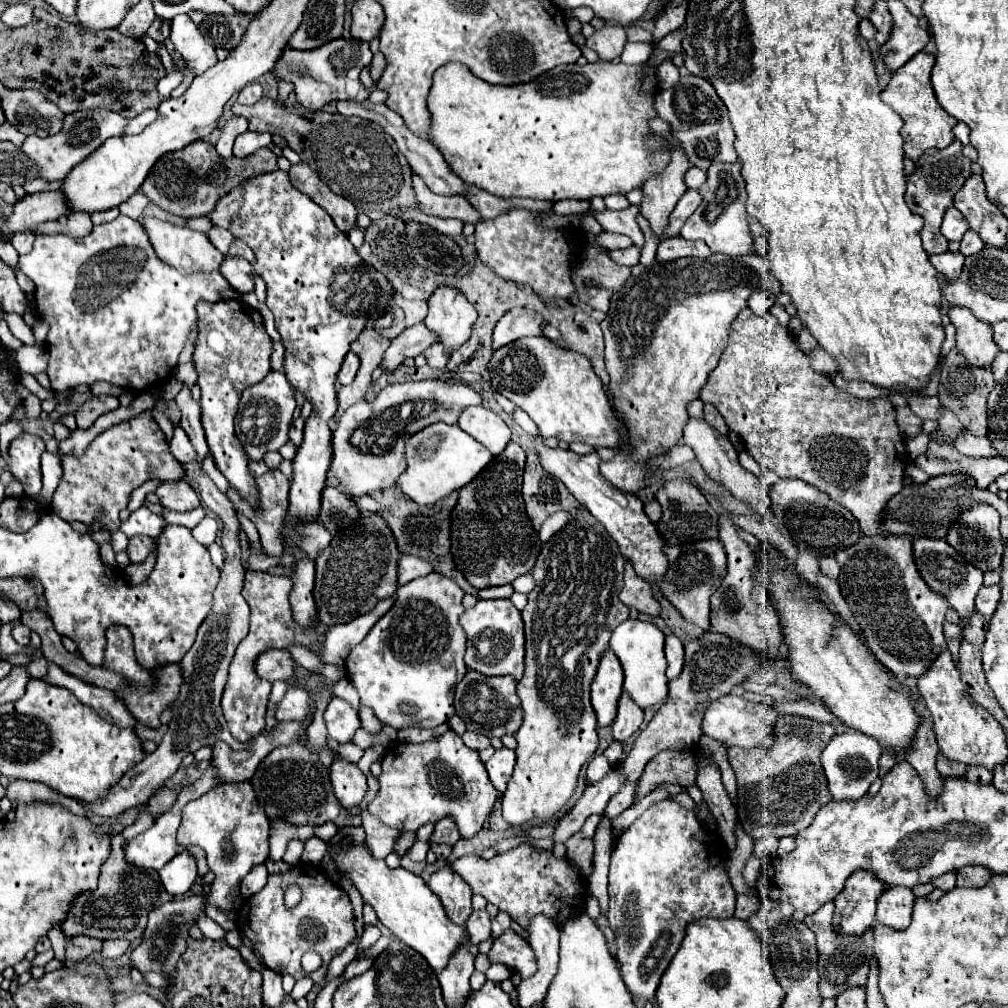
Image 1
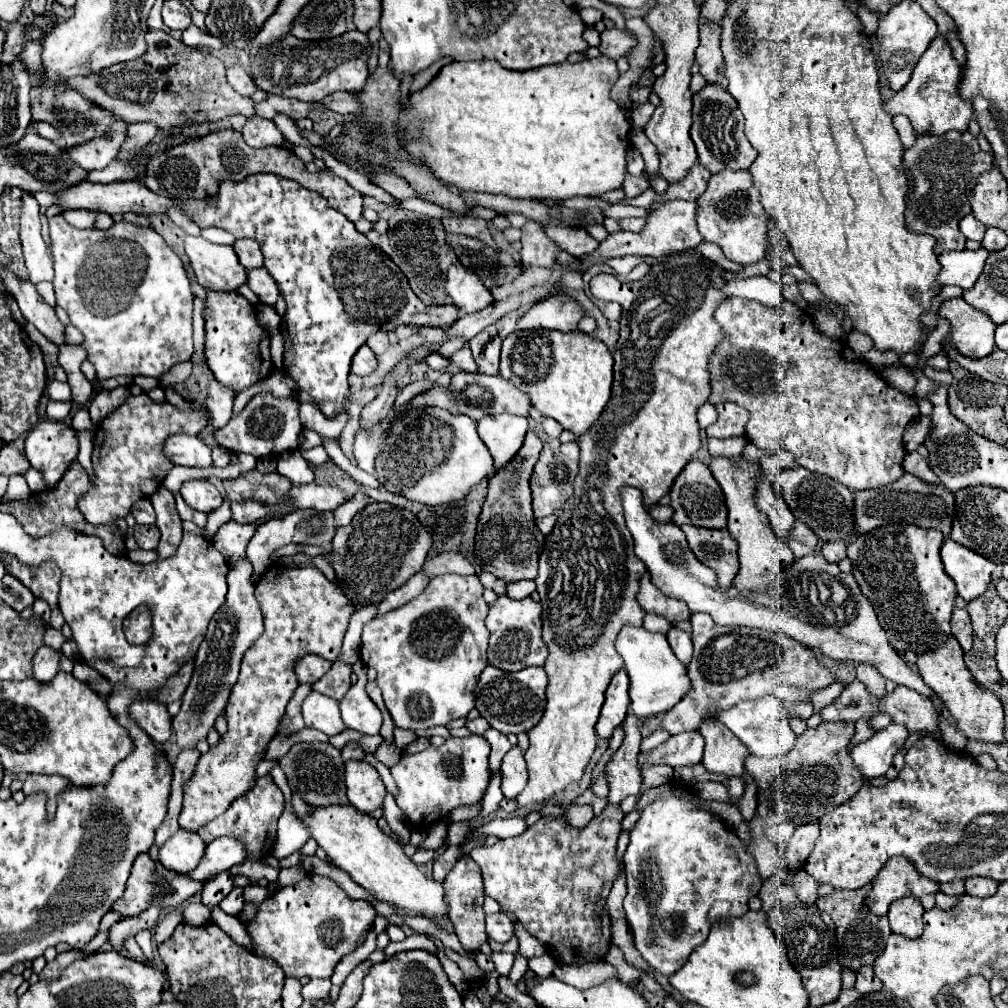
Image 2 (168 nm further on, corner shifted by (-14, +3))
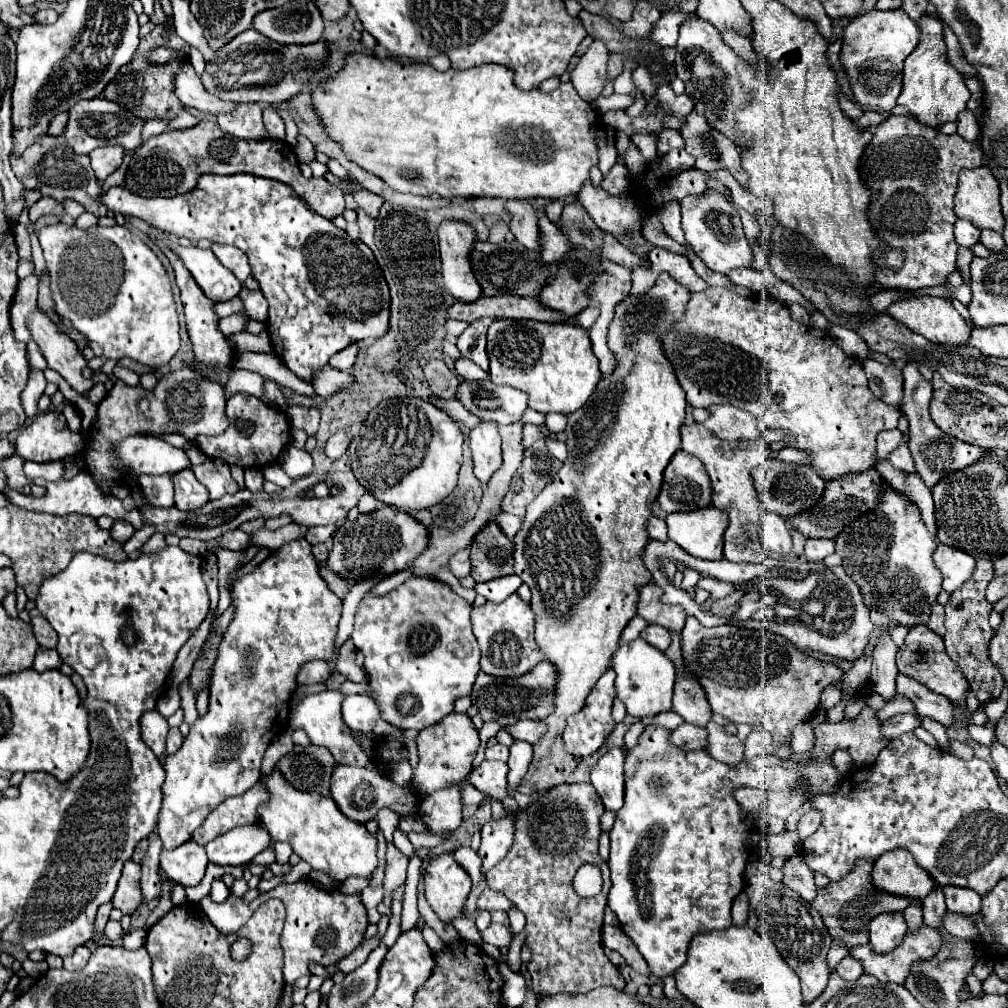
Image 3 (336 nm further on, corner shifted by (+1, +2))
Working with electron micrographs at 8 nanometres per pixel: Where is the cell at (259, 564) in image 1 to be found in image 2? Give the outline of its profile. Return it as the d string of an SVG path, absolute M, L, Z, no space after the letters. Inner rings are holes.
M314 508L310 510L304 510L304 512L292 512L292 514L286 514L282 518L272 518L264 524L258 526L256 534L252 536L248 548L246 548L246 554L248 554L248 560L252 562L254 566L254 582L258 580L258 576L270 566L270 554L276 550L276 548L282 548L286 544L298 544L298 542L308 542L308 544L316 544L316 546L328 546L332 542L332 536L336 534L336 528L334 528L334 514L332 512L318 512Z

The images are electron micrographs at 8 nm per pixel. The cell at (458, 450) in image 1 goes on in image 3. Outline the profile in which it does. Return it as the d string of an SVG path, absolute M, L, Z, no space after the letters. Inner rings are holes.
M419 397L385 399L367 415L357 437L353 437L349 457L353 475L373 497L399 509L427 509L441 503L457 487L457 475L463 463L463 431L447 413Z

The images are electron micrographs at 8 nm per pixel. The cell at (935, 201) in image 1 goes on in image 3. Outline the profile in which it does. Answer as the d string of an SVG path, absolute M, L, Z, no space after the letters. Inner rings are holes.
M891 115L877 127L869 127L875 135L861 159L861 177L873 191L869 205L869 221L877 235L891 247L905 249L905 265L899 271L877 271L879 283L887 289L921 289L931 285L945 285L947 277L957 269L957 241L953 237L953 225L957 215L953 211L953 195L957 191L957 179L961 169L975 169L983 163L983 153L977 143L967 143L961 135L945 135L937 127L921 125L907 115Z

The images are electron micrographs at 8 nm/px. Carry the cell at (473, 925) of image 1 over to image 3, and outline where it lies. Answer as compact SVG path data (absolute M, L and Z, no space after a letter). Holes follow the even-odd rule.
M491 923L485 931L481 931L481 939L483 939L483 943L491 943L491 945L503 949L503 947L509 947L511 933L509 933L509 929L505 925Z

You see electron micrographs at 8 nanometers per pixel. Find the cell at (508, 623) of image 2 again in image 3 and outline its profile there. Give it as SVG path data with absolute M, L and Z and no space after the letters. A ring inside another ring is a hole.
M517 593L509 595L503 603L497 605L487 601L481 607L473 607L471 623L477 643L481 647L481 671L485 671L487 675L519 677L533 669L539 661L543 661L533 639L535 615L531 607L519 599Z

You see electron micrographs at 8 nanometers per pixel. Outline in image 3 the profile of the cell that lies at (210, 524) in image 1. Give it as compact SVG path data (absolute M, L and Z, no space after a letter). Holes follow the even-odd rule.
M81 471L77 477L73 477L71 481L55 481L55 483L47 483L47 493L45 497L27 497L23 493L17 493L13 489L3 489L1 491L7 501L11 501L17 507L23 509L33 509L33 511L45 511L45 513L53 513L53 515L67 515L67 513L83 513L83 515L91 515L91 517L101 517L101 515L109 515L113 519L125 519L139 529L143 525L143 518L138 509L130 512L125 511L121 503L121 499L117 497L105 497L101 493L97 493L97 487L93 485L93 479L89 477L89 473Z

